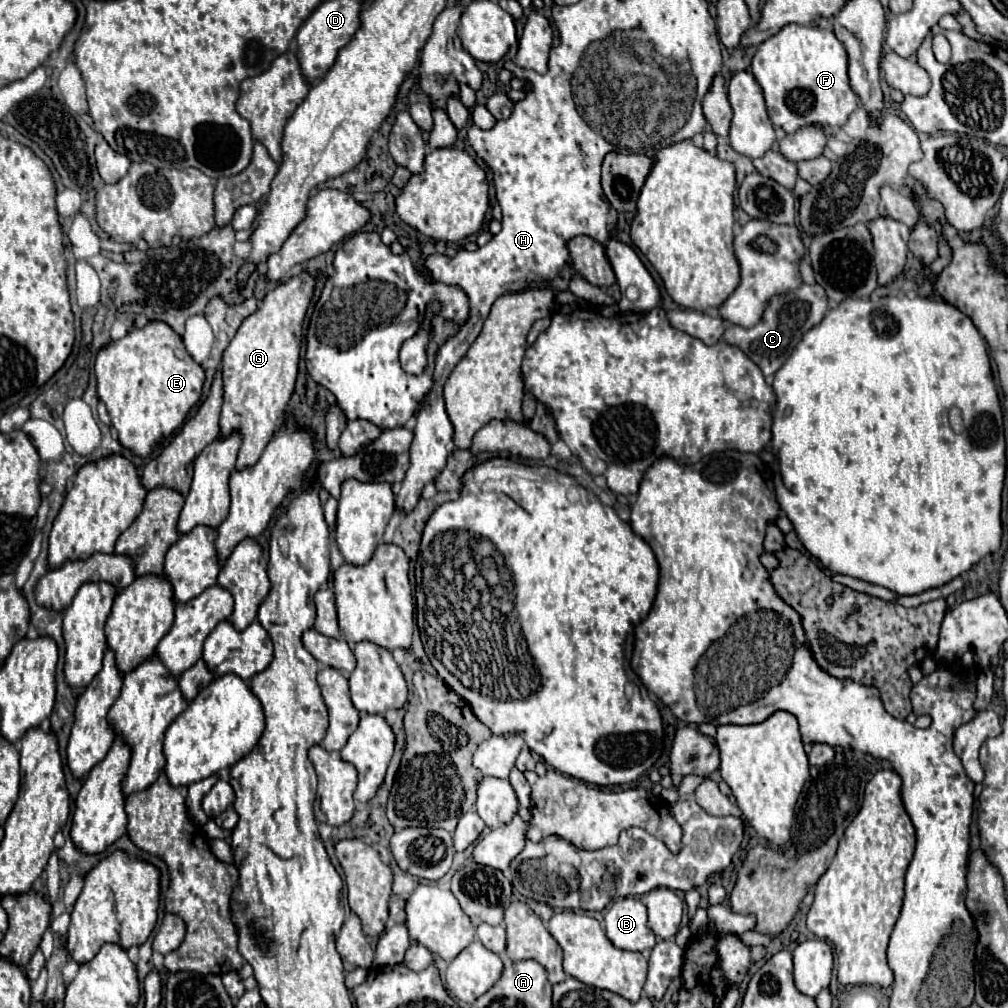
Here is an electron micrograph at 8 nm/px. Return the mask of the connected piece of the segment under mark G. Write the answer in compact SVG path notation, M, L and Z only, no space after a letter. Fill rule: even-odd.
M306 272L292 276L282 286L270 290L260 308L248 316L230 340L222 360L224 404L220 416L220 438L230 436L234 430L242 436L242 446L236 460L236 470L254 466L272 440L278 420L294 392L298 374L302 324L308 304L314 294L314 278Z

